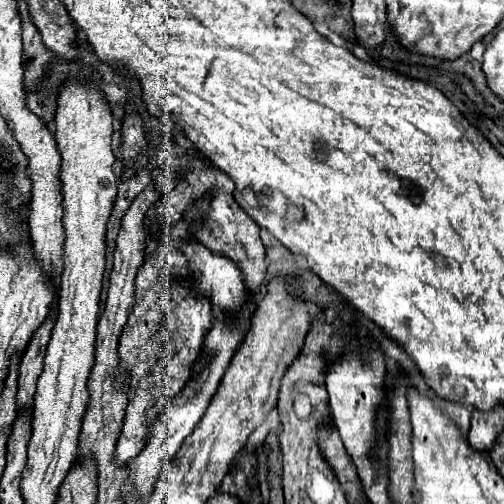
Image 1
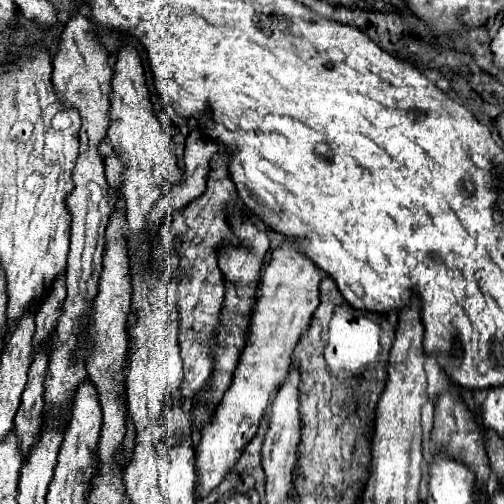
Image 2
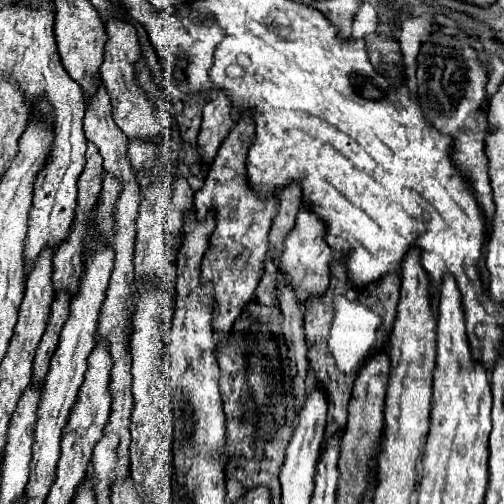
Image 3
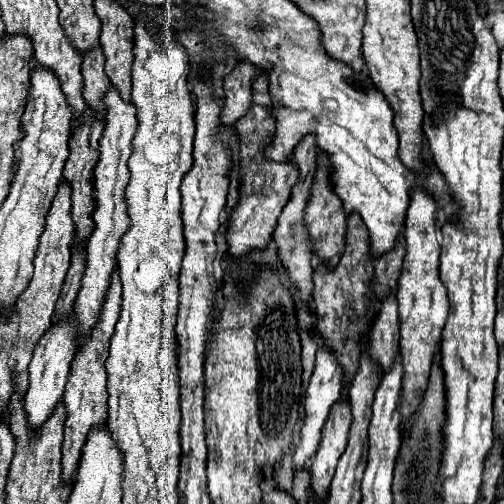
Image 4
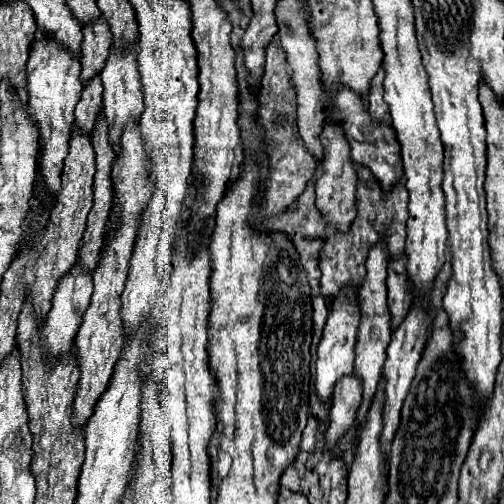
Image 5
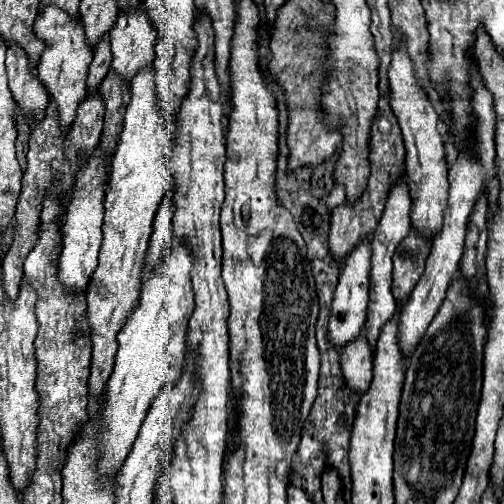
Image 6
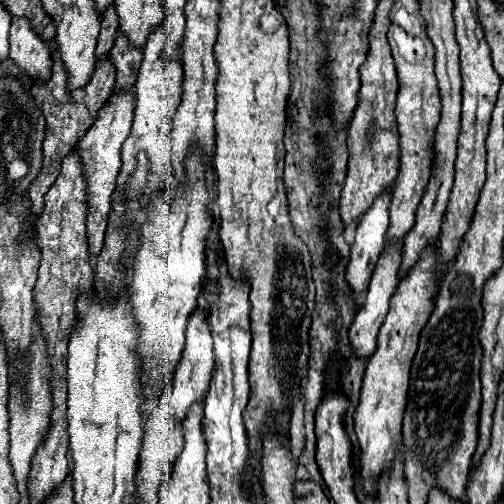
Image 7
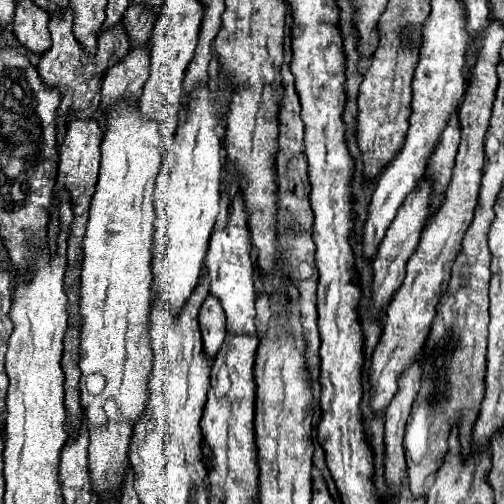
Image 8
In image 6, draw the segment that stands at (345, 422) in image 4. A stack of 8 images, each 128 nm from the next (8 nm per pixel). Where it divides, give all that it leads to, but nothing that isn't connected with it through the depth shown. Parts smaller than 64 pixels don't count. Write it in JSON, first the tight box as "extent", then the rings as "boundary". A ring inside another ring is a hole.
{"extent":[340,326,374,390],"boundary":[[[362,326],[358,338],[344,346],[342,358],[340,358],[346,384],[352,390],[368,388],[368,384],[372,380],[372,360],[374,360],[374,352],[372,352],[372,346],[368,344],[366,328]]]}

